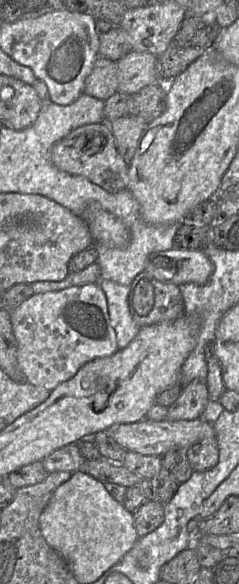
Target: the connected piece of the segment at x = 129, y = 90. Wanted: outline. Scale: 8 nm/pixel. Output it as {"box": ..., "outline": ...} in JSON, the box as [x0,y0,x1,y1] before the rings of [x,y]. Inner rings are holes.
{"box":[116,51,158,95],"outline":[[[130,51],[116,64],[118,92],[133,95],[158,81],[157,56],[151,53]]]}

